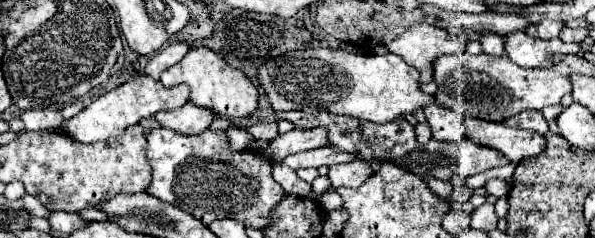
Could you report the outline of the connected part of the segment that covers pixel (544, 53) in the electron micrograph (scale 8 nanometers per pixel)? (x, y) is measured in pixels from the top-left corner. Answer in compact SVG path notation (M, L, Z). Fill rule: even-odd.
M517 30L505 36L505 52L517 66L537 68L549 66L553 62L553 54L577 54L579 44L563 42L561 38L553 40L531 38L525 32Z

